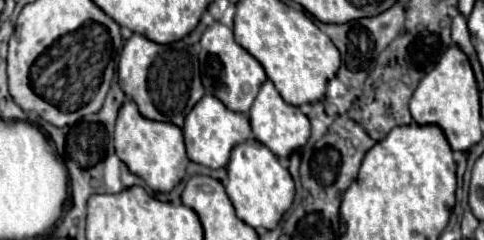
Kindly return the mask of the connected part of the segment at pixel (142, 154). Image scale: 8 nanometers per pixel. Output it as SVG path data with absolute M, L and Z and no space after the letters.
M126 100L118 112L114 148L118 158L130 168L130 172L140 176L146 182L146 186L150 186L154 192L170 192L184 178L186 166L190 162L186 156L182 130L174 124L154 122L140 116L132 100Z

